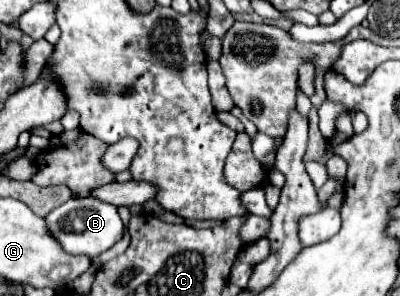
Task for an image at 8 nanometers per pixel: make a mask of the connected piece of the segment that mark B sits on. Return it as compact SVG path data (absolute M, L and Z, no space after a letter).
M73 197L67 203L59 205L57 209L53 209L47 217L45 223L49 225L49 233L55 241L59 241L59 245L71 253L71 255L87 255L89 259L101 255L103 251L107 251L109 247L113 247L121 235L123 235L123 223L119 219L117 207L97 201L93 197Z

